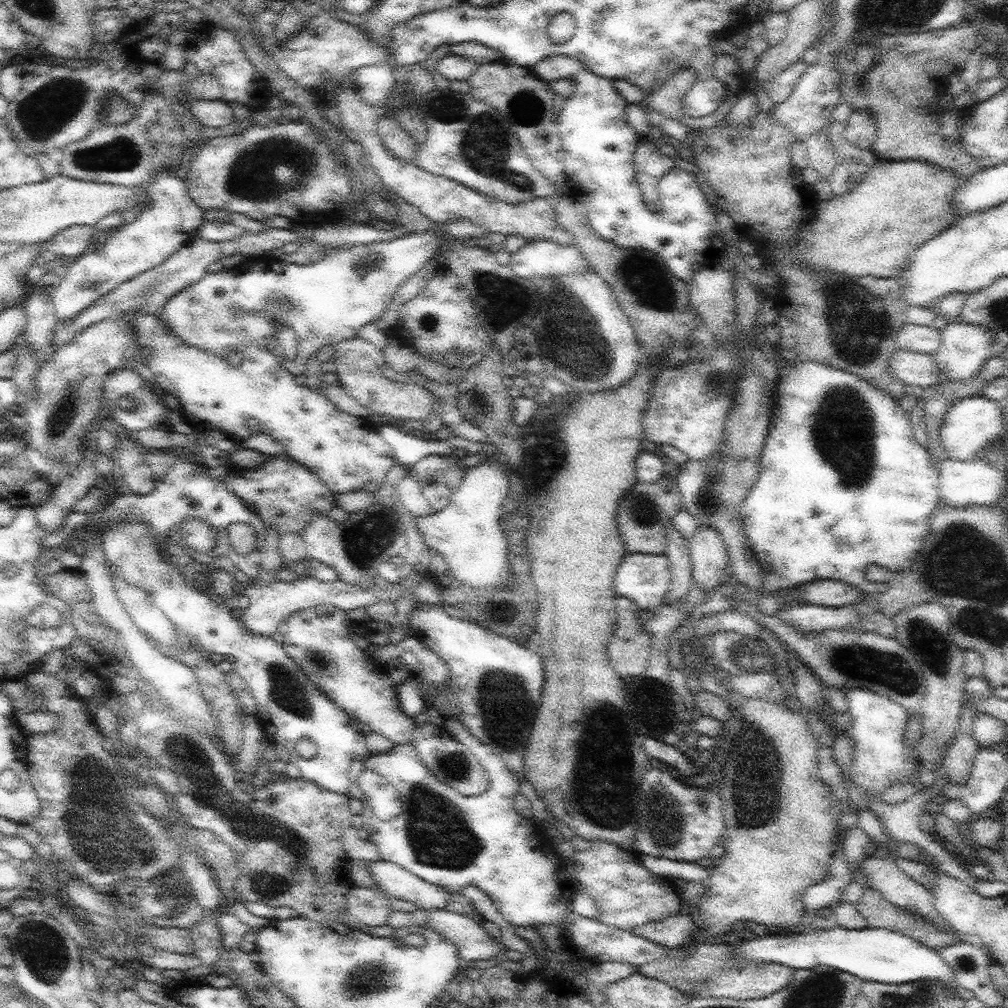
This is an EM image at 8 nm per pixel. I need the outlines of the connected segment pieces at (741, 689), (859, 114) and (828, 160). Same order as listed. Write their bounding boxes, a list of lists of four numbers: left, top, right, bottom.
[[730,671,787,702],[845,109,877,150],[804,132,836,180]]

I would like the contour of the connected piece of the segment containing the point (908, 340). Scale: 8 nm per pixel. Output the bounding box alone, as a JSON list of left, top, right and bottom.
[897,323,941,355]

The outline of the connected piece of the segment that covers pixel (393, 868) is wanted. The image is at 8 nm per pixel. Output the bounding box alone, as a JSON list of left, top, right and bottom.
[367,860,450,910]

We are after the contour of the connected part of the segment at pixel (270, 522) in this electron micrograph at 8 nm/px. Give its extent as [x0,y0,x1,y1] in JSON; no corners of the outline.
[223,454,336,538]

